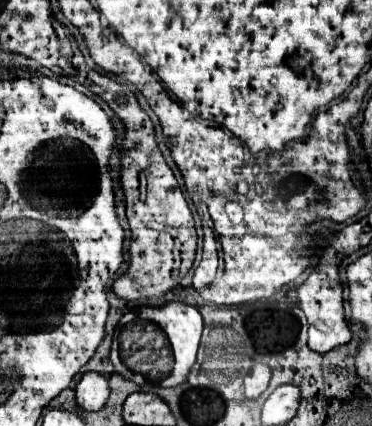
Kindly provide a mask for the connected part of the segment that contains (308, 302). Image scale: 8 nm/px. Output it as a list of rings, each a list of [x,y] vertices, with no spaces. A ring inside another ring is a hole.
[[[310,274],[300,286],[298,286],[298,306],[308,318],[308,346],[310,350],[318,354],[326,354],[332,348],[350,342],[352,334],[348,330],[348,324],[344,320],[344,310],[342,310],[342,298],[338,294],[338,278],[328,278],[328,274]],[[322,276],[322,278],[320,278]],[[326,288],[326,290],[324,290]]]

